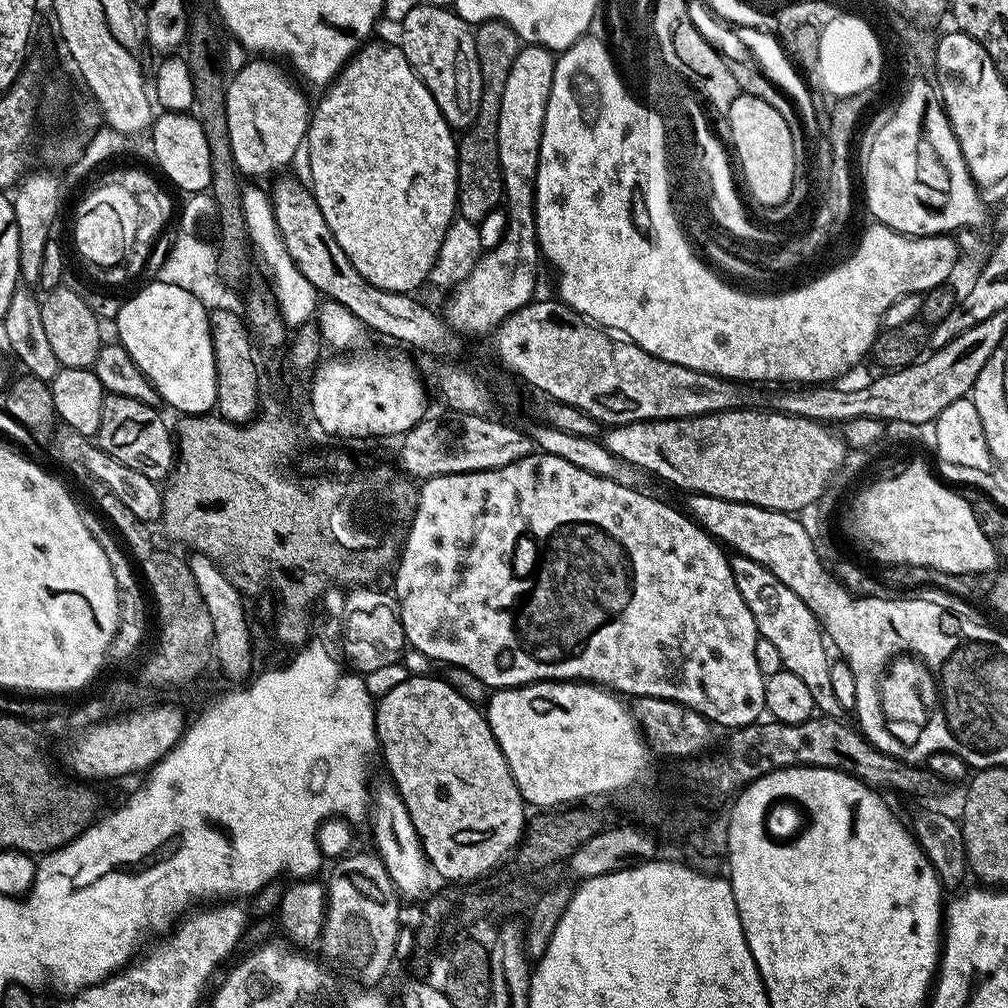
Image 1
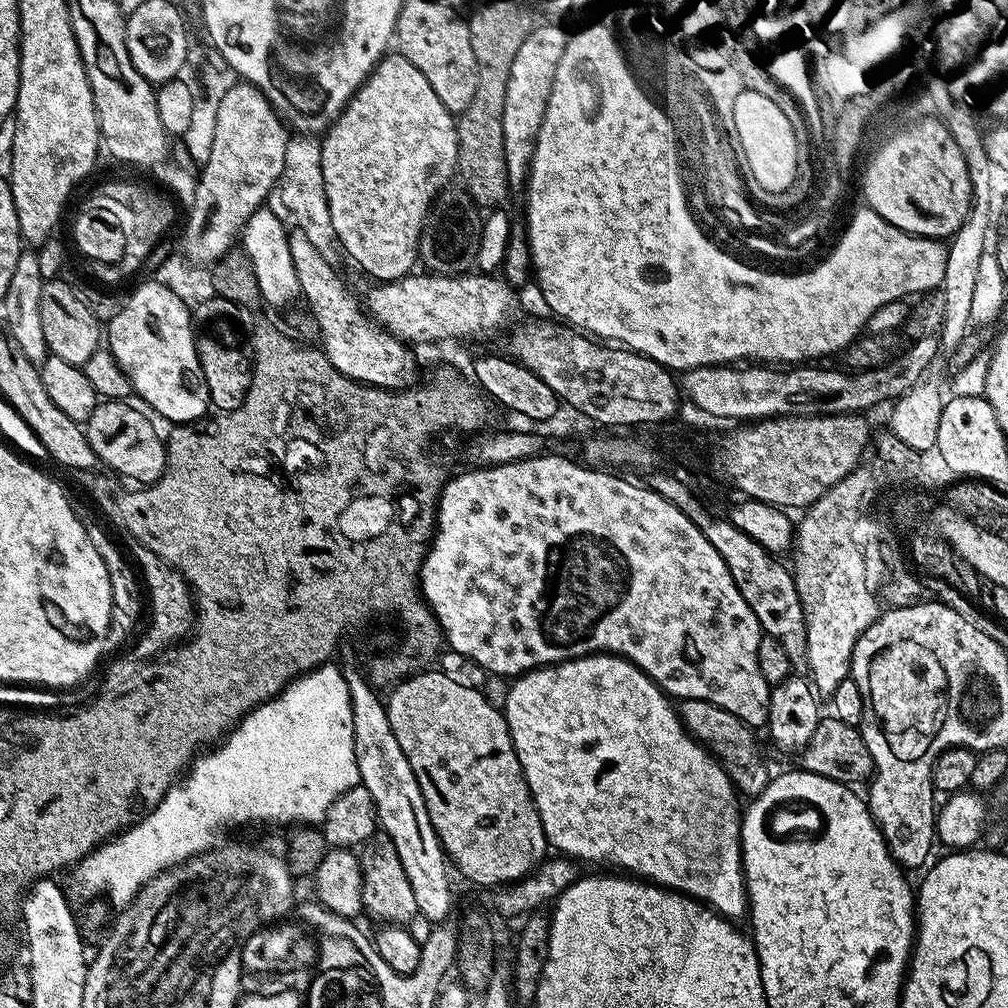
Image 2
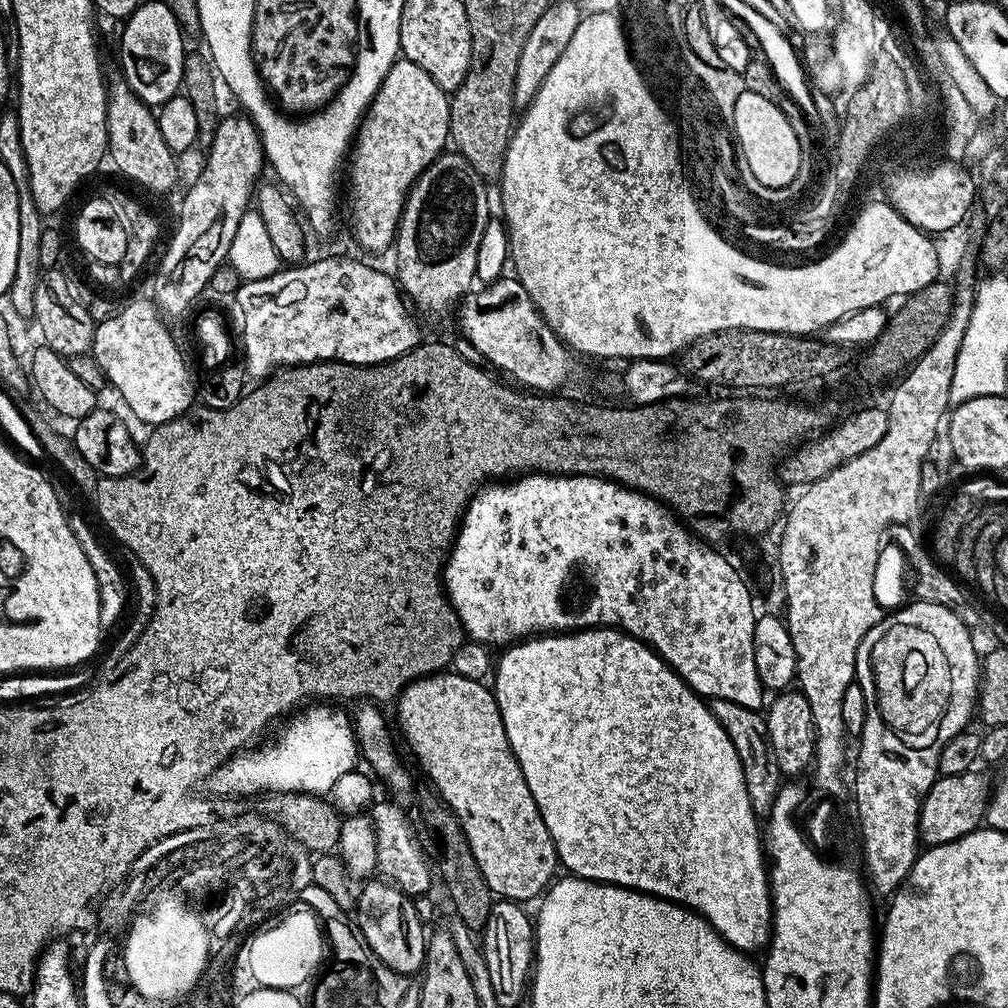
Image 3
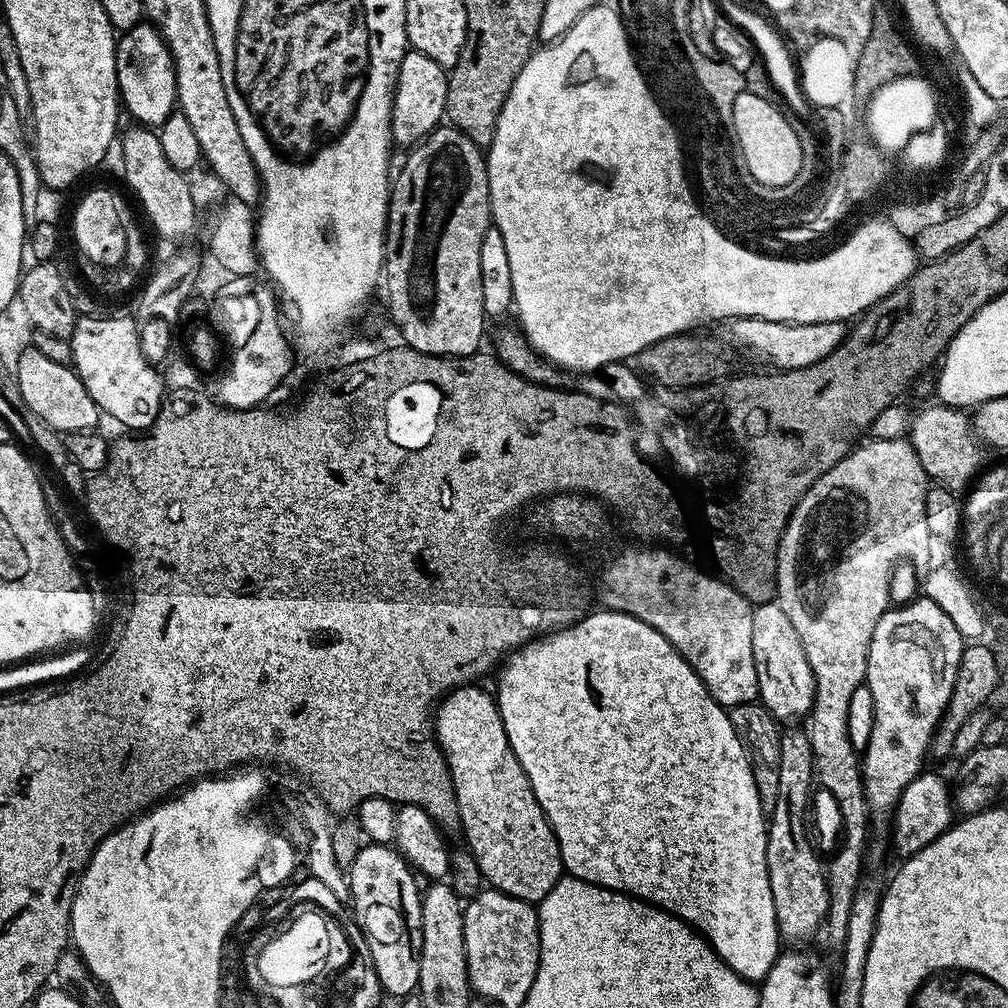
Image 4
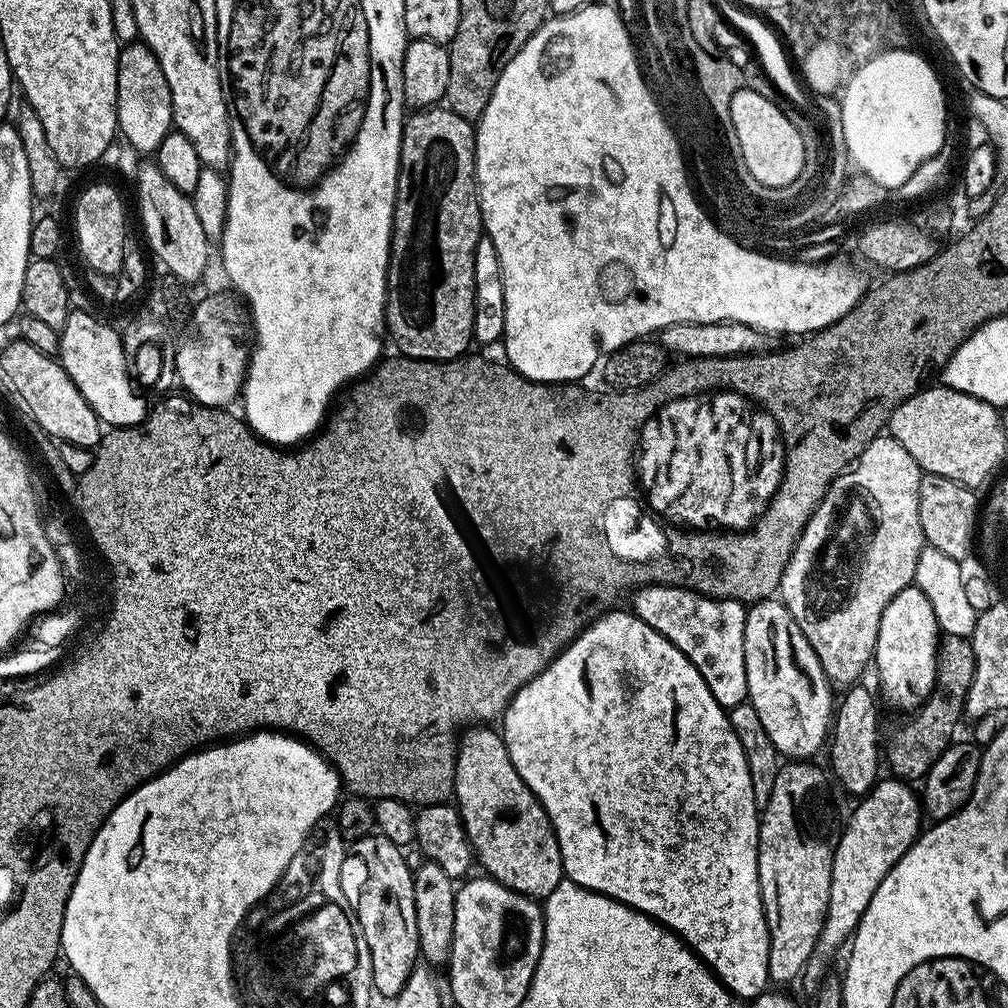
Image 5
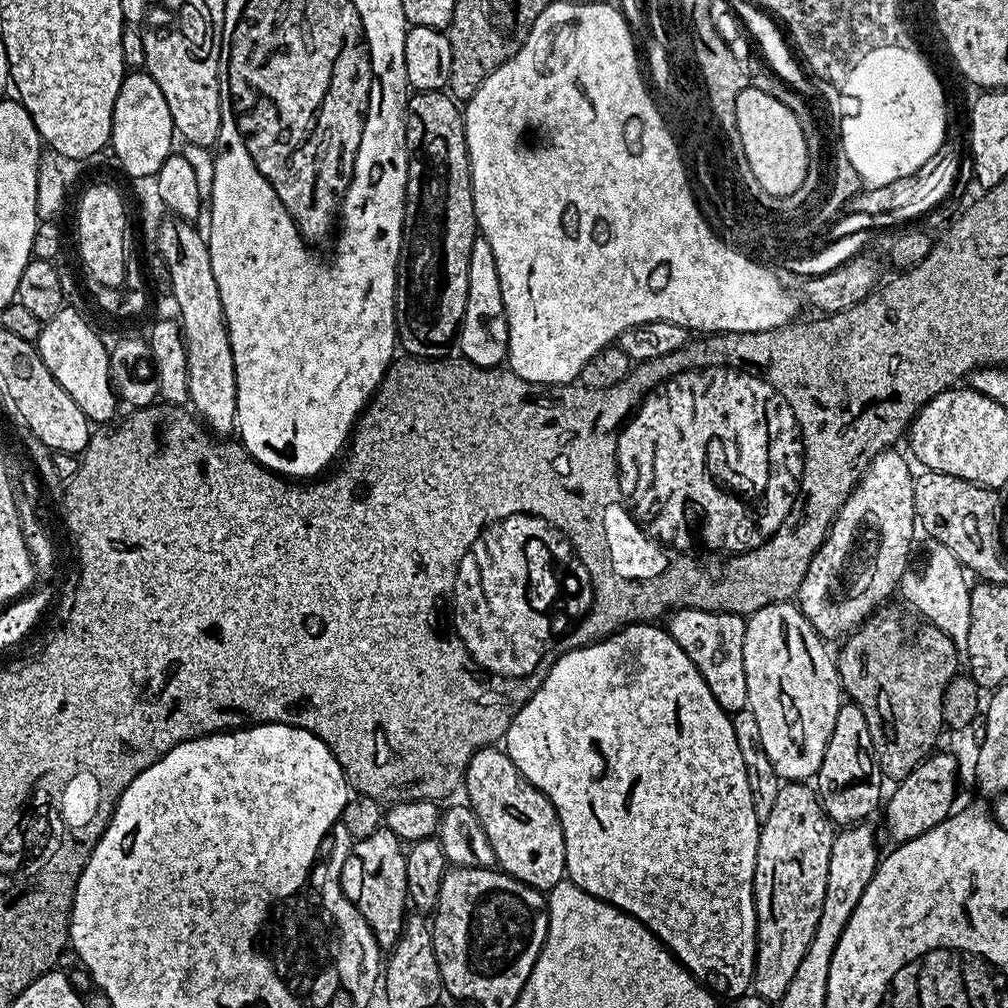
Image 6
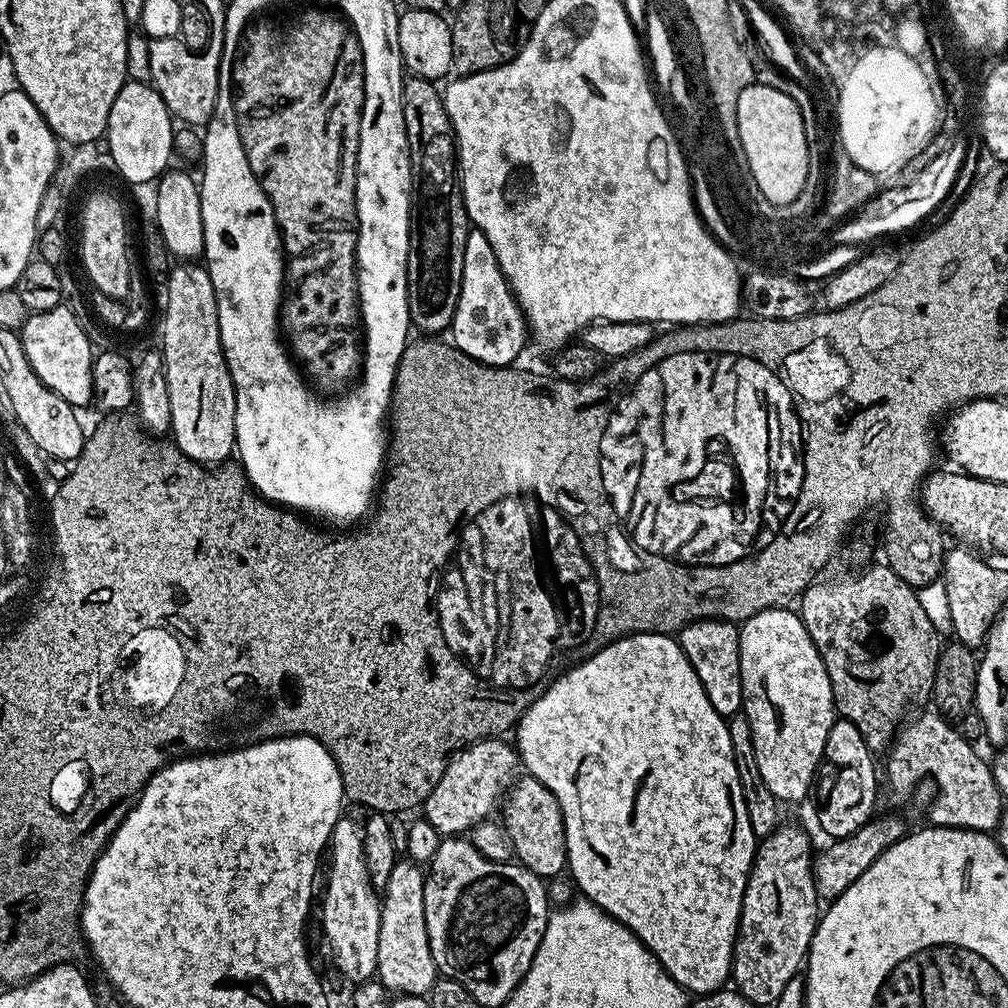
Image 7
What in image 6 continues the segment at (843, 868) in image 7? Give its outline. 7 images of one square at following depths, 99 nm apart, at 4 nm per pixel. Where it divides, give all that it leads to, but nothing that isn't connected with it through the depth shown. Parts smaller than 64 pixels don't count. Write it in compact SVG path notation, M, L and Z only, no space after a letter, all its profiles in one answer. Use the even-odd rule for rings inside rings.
M934 752L916 766L904 780L895 785L896 793L889 800L887 797L886 807L883 809L884 820L888 823L888 836L896 844L905 844L908 840L918 838L926 830L940 825L955 807L958 760L948 752L939 752Z

